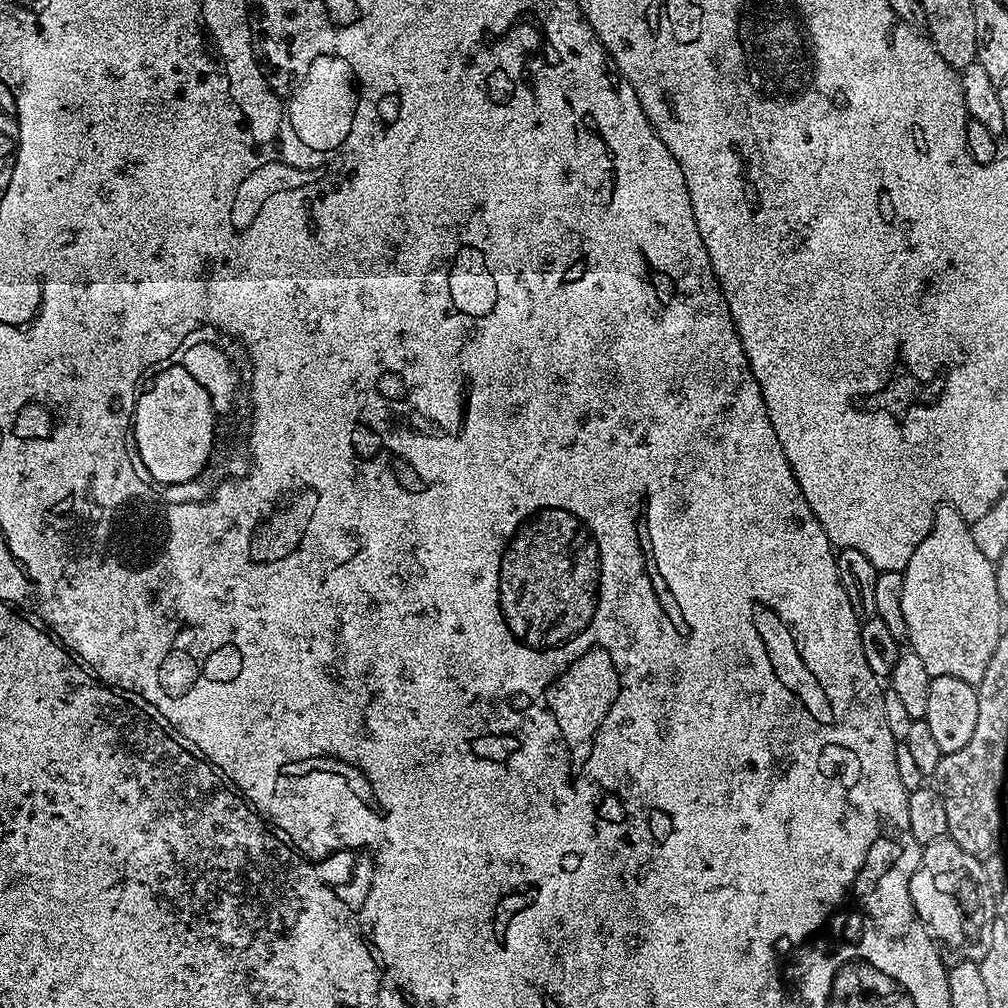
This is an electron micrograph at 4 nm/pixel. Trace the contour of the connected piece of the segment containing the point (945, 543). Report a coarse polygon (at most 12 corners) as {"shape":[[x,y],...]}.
{"shape":[[948,504],[903,574],[907,647],[978,683],[1002,631],[993,561]]}

